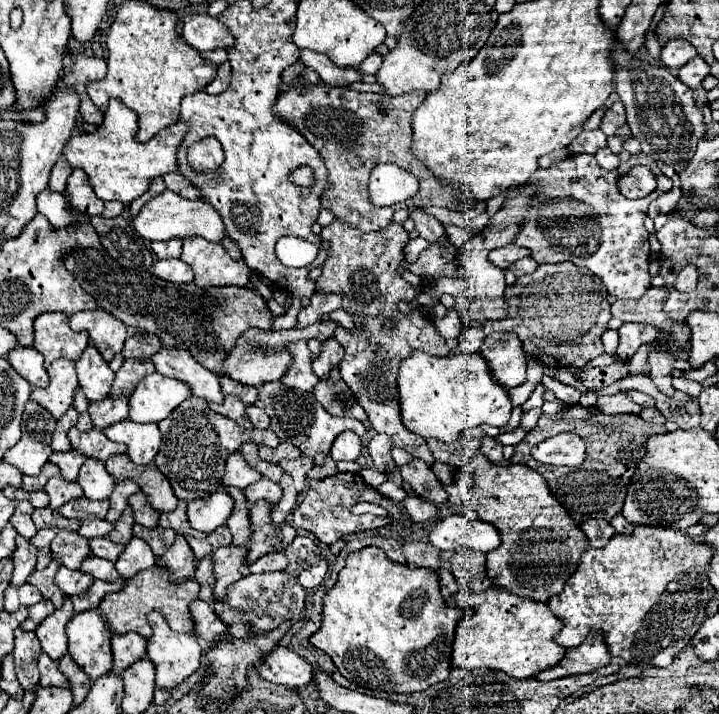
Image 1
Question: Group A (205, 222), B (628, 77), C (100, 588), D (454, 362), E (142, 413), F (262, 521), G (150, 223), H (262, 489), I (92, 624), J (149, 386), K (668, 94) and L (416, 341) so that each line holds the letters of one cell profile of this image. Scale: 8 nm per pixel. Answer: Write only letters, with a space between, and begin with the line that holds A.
A G
B K
C
D
E J
F
H
I
L

